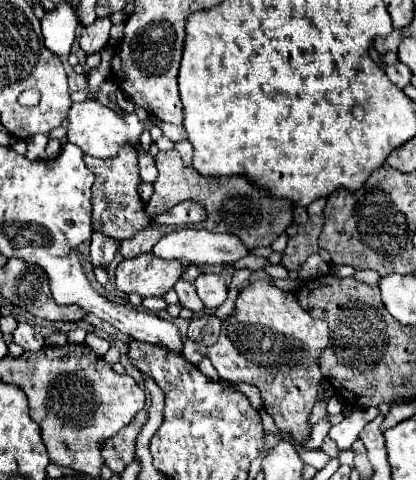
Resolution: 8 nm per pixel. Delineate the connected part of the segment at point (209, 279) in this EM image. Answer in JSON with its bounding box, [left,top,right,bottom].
[195,273,227,311]

